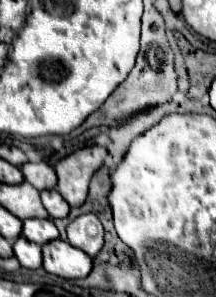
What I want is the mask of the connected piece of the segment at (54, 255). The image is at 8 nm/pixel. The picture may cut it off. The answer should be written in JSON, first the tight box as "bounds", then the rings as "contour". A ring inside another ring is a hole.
{"bounds":[43,239,91,279],"contour":[[[55,239],[43,245],[43,267],[47,273],[65,277],[65,279],[79,279],[87,277],[91,271],[91,257],[81,249],[75,249],[67,241]]]}

